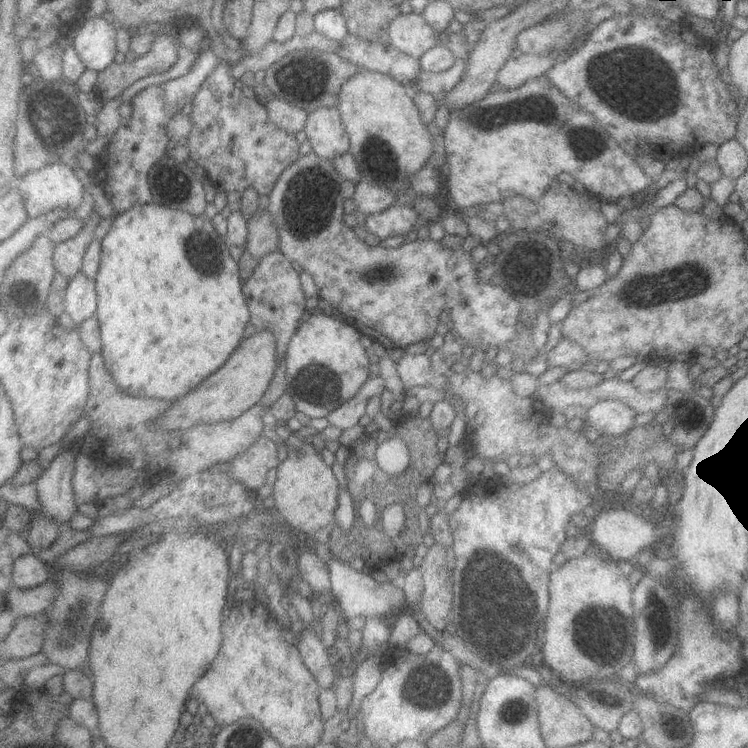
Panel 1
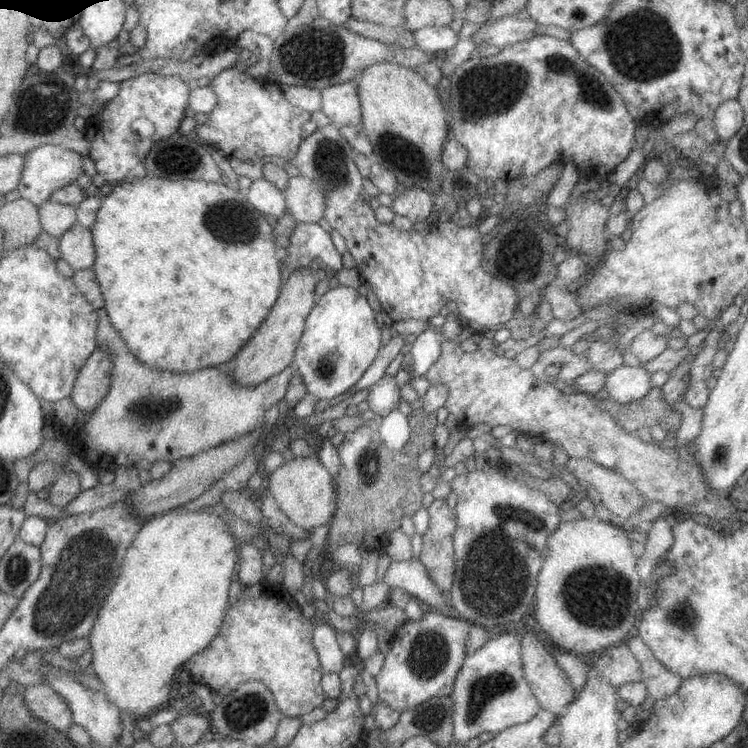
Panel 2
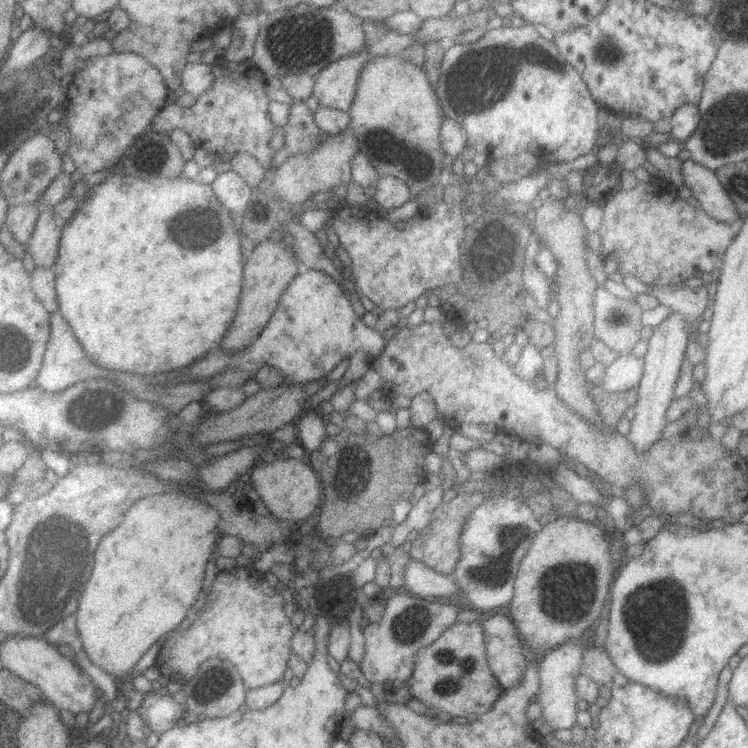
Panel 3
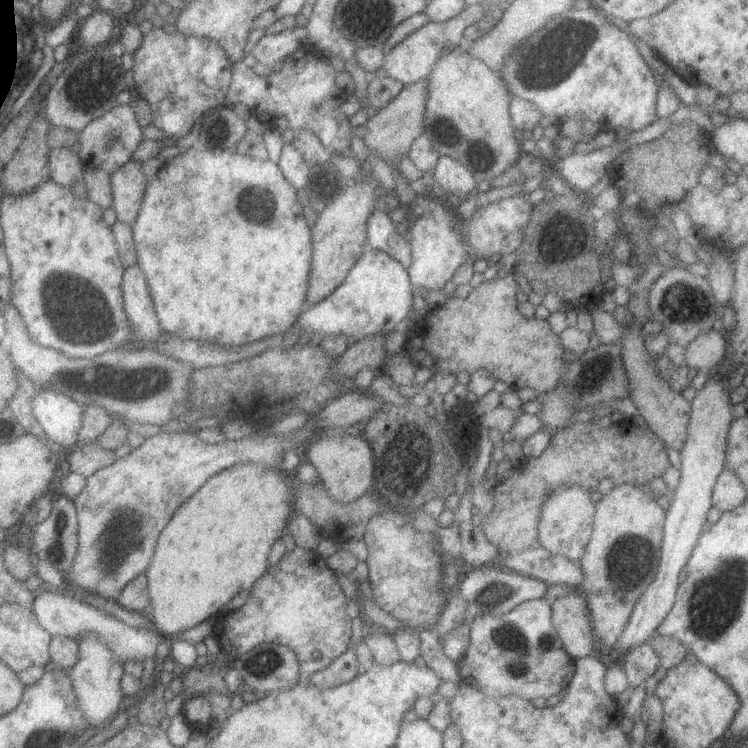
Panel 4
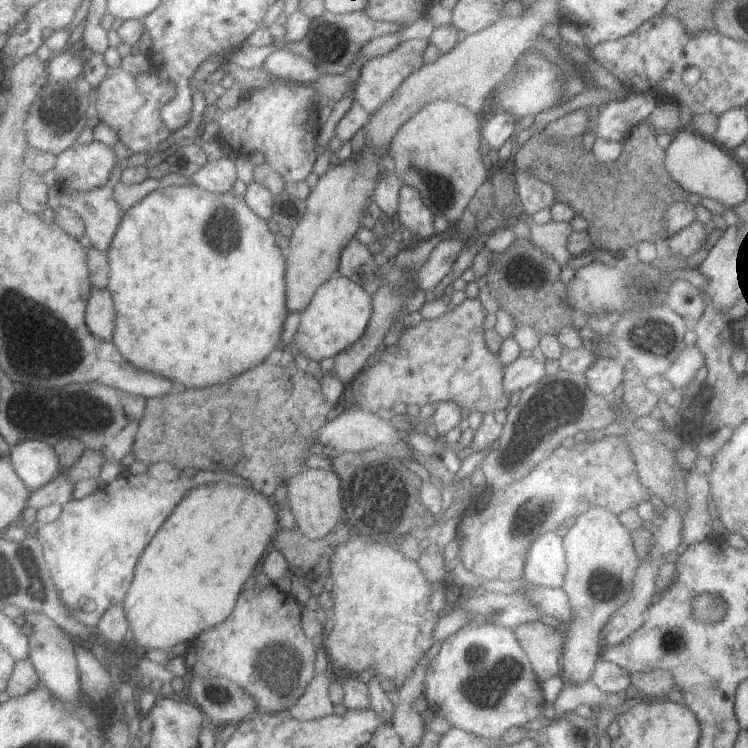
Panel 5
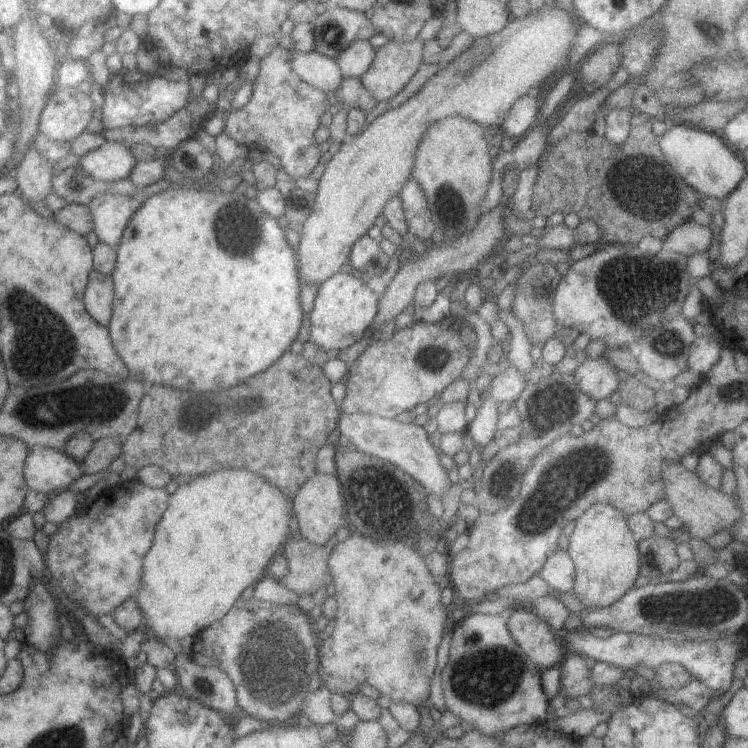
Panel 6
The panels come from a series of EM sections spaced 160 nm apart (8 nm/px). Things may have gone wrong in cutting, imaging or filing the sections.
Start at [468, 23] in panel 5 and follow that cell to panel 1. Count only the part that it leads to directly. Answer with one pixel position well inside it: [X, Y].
[411, 34]

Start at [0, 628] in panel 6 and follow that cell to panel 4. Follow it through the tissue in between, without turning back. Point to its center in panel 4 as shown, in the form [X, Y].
[60, 614]

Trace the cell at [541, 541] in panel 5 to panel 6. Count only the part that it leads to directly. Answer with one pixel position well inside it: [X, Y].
[558, 572]

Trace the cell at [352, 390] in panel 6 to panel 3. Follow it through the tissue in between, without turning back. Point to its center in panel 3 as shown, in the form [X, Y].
[470, 385]

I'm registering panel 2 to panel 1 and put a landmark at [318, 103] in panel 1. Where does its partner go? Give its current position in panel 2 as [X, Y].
[322, 84]

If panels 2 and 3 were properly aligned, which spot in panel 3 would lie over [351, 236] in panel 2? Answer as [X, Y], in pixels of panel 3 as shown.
[319, 224]

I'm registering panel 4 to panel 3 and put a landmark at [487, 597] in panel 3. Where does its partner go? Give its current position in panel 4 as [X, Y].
[555, 576]

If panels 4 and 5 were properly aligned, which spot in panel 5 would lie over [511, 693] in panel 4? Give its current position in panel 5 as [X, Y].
[479, 724]

